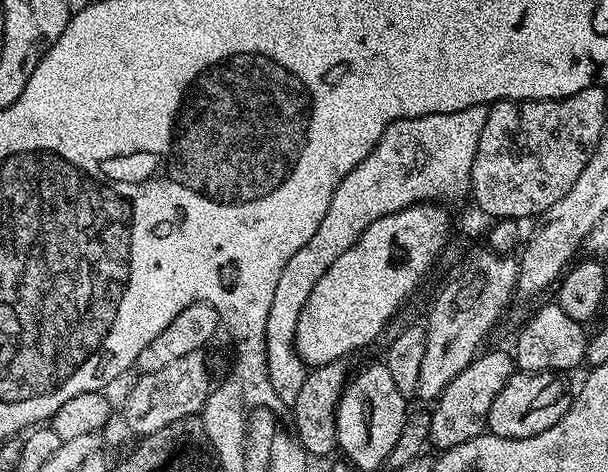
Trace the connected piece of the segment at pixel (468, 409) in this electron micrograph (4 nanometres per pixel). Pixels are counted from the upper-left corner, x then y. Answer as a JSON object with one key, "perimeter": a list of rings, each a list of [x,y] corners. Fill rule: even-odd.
{"perimeter":[[[493,349],[488,353],[488,351],[482,352],[477,358],[470,363],[467,367],[463,367],[463,371],[459,371],[459,375],[455,375],[455,379],[451,379],[451,383],[447,383],[447,387],[444,391],[442,391],[440,397],[437,398],[435,404],[432,406],[430,419],[431,419],[431,427],[429,428],[429,440],[435,446],[438,445],[438,450],[444,451],[450,449],[451,447],[459,447],[459,443],[467,443],[471,439],[475,439],[476,437],[482,436],[486,432],[487,429],[487,418],[489,412],[491,411],[491,403],[495,403],[495,395],[499,395],[499,391],[503,391],[503,387],[507,383],[507,379],[513,376],[515,372],[515,358],[512,352],[506,351],[505,353],[501,349]]]}

